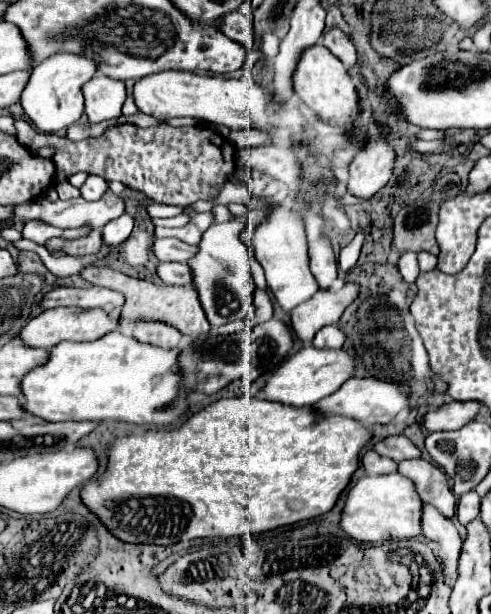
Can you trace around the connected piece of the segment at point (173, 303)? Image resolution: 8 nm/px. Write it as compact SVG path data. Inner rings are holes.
M87 266L81 270L81 276L95 286L105 286L109 290L117 290L117 292L125 294L125 306L121 312L123 320L161 320L161 322L175 326L181 334L187 334L191 338L199 338L201 334L207 334L211 328L205 318L205 312L201 308L195 286L157 286L153 282L115 272L107 266L103 266L103 268Z

